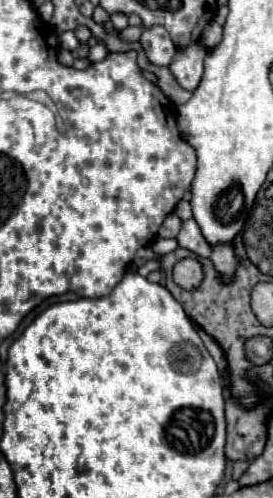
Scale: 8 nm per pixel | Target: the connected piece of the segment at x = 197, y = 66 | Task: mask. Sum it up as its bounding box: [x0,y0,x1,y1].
[169,44,207,90]

